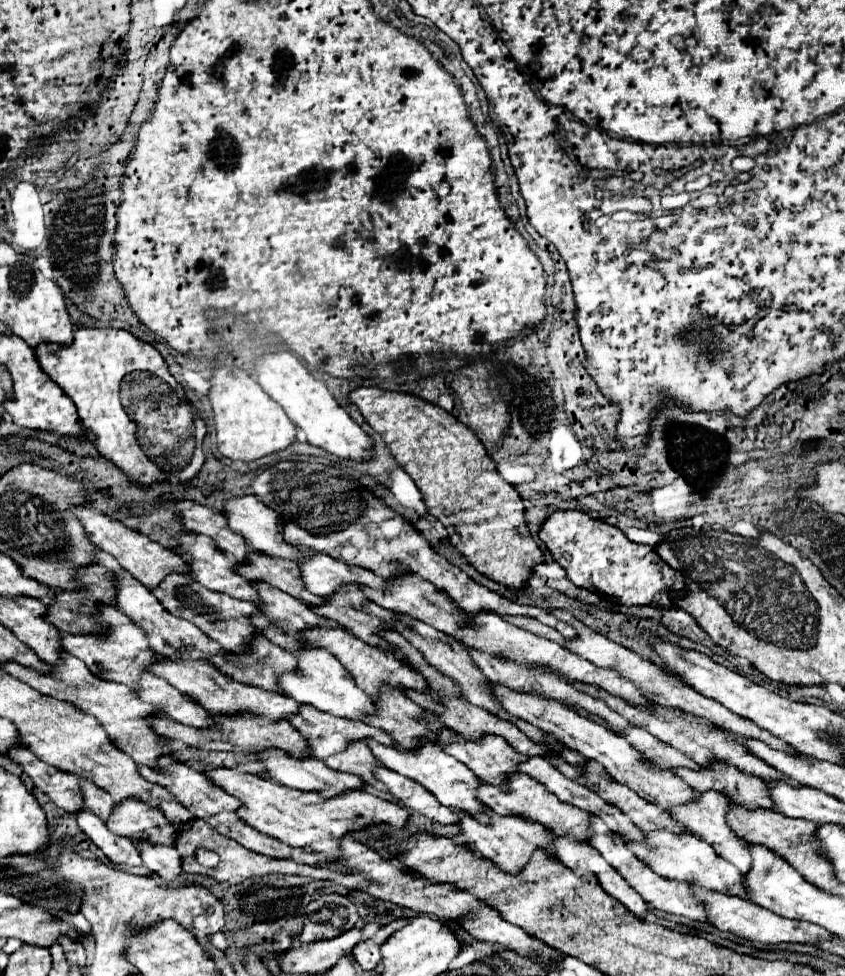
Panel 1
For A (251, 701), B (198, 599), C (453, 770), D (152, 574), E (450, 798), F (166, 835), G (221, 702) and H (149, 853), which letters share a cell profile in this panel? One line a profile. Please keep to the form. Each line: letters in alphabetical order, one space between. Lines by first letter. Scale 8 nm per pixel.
A G
B
C E
D
F
H

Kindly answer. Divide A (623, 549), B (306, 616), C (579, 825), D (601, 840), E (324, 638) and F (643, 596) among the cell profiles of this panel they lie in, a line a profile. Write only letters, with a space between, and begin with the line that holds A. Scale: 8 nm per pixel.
A F
B
C
D
E

